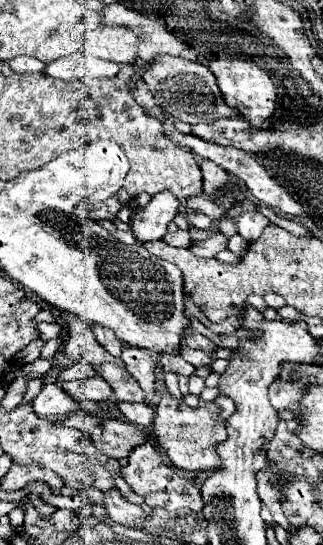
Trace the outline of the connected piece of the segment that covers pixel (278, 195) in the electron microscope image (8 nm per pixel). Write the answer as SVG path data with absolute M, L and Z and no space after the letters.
M167 118L163 120L163 130L161 130L161 132L163 132L165 136L169 136L173 144L179 144L179 146L185 148L185 150L193 150L193 152L197 152L201 158L205 158L205 160L213 160L215 164L221 164L223 170L233 172L235 176L239 176L239 178L247 184L247 188L253 192L253 196L255 196L259 202L263 202L265 206L269 206L269 208L279 208L279 210L285 212L285 214L303 216L303 208L301 208L301 204L295 202L293 196L291 196L289 192L285 192L285 190L283 190L283 188L281 188L271 176L267 176L267 172L263 170L263 166L259 166L259 164L255 162L255 158L253 158L249 152L241 152L241 150L235 150L235 148L215 146L215 144L209 144L209 142L205 142L205 140L197 140L197 138L191 136L191 134L183 134L183 132L179 132L179 130L173 126L173 122L167 120Z

